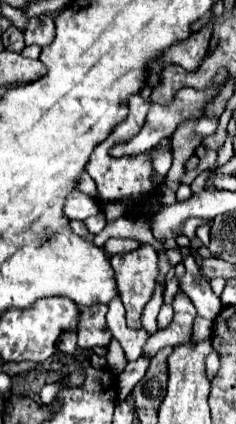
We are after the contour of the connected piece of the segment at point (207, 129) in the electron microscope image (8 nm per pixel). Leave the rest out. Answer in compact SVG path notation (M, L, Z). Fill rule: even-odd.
M206 116L200 119L195 128L195 133L202 137L212 136L217 127L218 127L218 119L210 116Z

